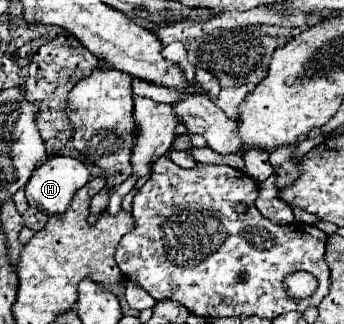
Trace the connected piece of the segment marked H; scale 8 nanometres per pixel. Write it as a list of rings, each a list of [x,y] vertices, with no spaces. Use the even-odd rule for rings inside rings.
[[[51,156],[45,164],[41,164],[39,168],[33,170],[33,176],[29,178],[27,188],[25,188],[27,202],[31,206],[37,206],[39,210],[43,210],[49,216],[63,214],[67,210],[67,206],[71,204],[71,196],[89,182],[89,176],[91,174],[81,160],[71,158],[71,156]]]

